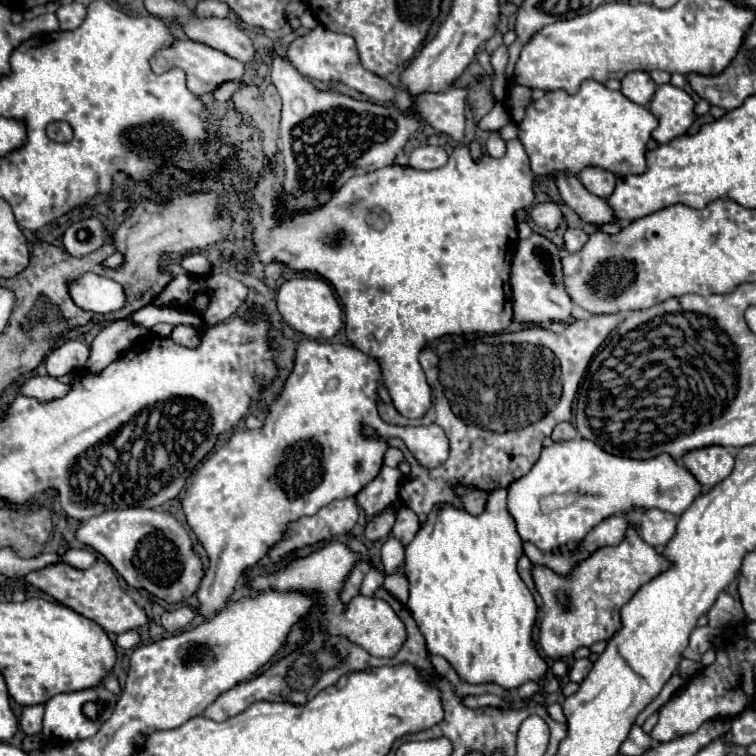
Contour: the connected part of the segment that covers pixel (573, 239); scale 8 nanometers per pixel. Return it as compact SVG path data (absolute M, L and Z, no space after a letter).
M568 227L564 233L564 245L568 249L568 253L576 253L584 247L584 243L588 241L588 235L582 229L572 229Z

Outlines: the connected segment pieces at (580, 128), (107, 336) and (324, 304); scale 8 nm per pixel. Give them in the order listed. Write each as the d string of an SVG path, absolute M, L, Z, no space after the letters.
M588 79L574 95L562 89L548 91L526 109L526 117L518 123L518 139L522 141L536 175L552 175L554 171L578 173L588 165L602 167L614 175L646 171L646 143L656 129L658 119L648 107L638 105L626 99L622 91L612 89L620 89L618 79L606 81L606 87Z
M130 317L110 323L94 337L90 347L90 359L86 361L86 369L102 371L108 363L118 359L128 349L132 349L132 345L140 341L140 337L144 337L146 333L148 329L134 323Z
M294 277L284 281L276 291L278 311L284 321L312 339L330 339L342 327L342 309L334 297L332 287L320 277Z

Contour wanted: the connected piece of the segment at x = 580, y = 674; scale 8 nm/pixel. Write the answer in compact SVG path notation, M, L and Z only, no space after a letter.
M578 659L578 661L574 661L574 665L570 667L568 677L570 677L570 681L582 683L584 677L590 673L590 669L592 669L592 661L590 661L590 659Z

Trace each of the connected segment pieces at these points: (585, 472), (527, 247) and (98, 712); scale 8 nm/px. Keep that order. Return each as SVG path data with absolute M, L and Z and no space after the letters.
M574 437L544 447L530 473L508 487L508 511L516 521L520 537L548 553L560 545L580 543L600 521L614 515L632 515L654 507L682 515L700 493L702 485L698 479L668 453L660 453L660 457L650 457L648 461L636 461L616 457L600 449L594 441Z
M532 233L532 237L518 243L516 255L512 259L510 285L512 285L514 321L516 323L542 325L548 321L566 323L570 319L572 301L562 283L562 265L560 265L558 247L550 239L546 239L538 233Z
M102 685L94 689L84 689L76 693L60 693L54 695L44 707L44 719L42 719L42 733L48 739L58 739L58 741L76 741L76 739L86 739L92 737L112 715L112 709L116 705L118 697L106 691Z

